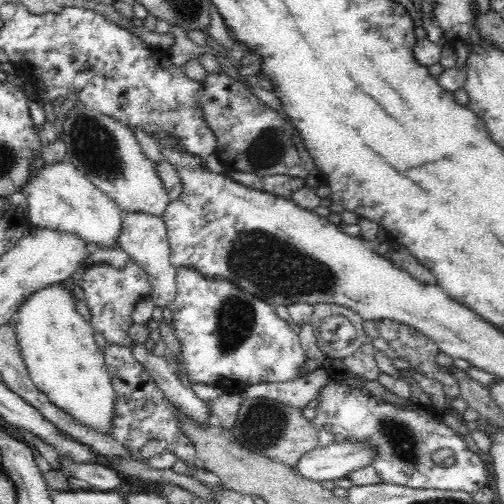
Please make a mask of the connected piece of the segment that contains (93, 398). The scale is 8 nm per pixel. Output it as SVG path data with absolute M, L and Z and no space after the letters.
M59 283L41 288L19 306L15 319L19 349L38 390L79 424L111 434L116 391L103 353L94 341L95 330L76 310L72 292Z

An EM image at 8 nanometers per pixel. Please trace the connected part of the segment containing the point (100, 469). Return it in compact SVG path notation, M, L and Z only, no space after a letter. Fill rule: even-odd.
M60 456L63 472L67 478L77 478L83 480L91 486L92 491L120 491L122 480L116 470L105 467L104 464L82 465L72 463L68 459L64 460Z

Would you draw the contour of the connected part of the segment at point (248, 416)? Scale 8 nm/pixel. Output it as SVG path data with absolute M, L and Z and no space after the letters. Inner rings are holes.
M246 398L231 429L235 440L244 448L296 468L301 456L319 447L319 434L313 422L304 418L303 410L291 408L266 398Z

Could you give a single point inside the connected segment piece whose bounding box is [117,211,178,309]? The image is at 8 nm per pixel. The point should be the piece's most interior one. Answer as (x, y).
(144, 237)

